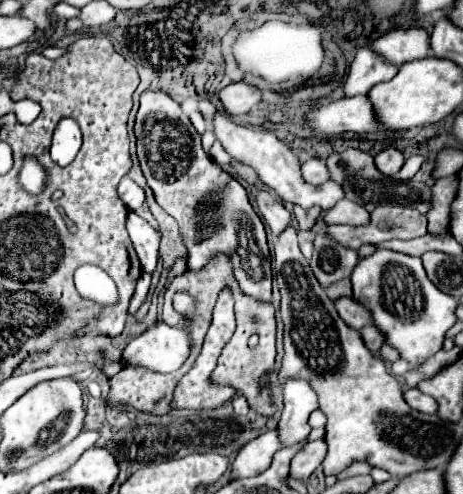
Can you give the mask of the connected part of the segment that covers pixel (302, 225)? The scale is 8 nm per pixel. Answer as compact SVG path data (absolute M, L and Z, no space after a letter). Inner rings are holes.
M295 207L293 209L293 215L299 223L299 229L311 229L317 221L317 217L321 215L321 209L319 207L311 207L311 209L303 209L303 207Z

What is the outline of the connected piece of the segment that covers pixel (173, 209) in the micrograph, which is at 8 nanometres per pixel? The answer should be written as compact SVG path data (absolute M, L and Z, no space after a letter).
M145 91L135 119L135 135L147 185L153 189L157 203L179 225L187 249L187 271L201 271L215 255L227 255L243 295L263 303L271 301L271 259L263 223L253 211L243 185L205 155L201 137L179 103L163 91Z

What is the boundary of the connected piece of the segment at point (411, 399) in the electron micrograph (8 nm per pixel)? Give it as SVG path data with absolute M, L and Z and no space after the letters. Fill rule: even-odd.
M409 389L403 391L403 399L407 401L409 407L413 407L419 413L435 413L437 411L437 401L425 393L421 393L419 389Z

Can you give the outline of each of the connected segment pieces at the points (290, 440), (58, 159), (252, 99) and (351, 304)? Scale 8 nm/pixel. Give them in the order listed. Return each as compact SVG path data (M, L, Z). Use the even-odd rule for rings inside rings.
M287 379L283 385L283 411L277 423L279 439L285 447L303 443L309 435L307 417L317 409L317 395L303 379Z
M61 119L57 129L55 129L55 135L53 135L51 159L57 165L65 167L65 165L69 165L75 159L79 147L81 147L79 125L73 119Z
M239 81L239 83L229 83L227 87L219 89L217 97L223 103L223 111L235 117L255 107L261 101L261 91L253 85L247 85L245 81Z
M349 297L337 299L337 301L335 301L335 307L337 307L337 311L339 311L339 317L341 317L347 325L351 325L353 329L357 329L357 331L359 331L361 327L365 327L365 325L371 323L369 311L367 311L363 305L359 305L359 303L355 303L353 299L349 299Z

